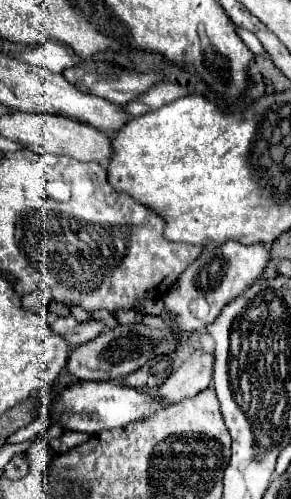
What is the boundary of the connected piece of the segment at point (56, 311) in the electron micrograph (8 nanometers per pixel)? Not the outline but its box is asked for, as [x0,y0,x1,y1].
[48,301,70,324]

